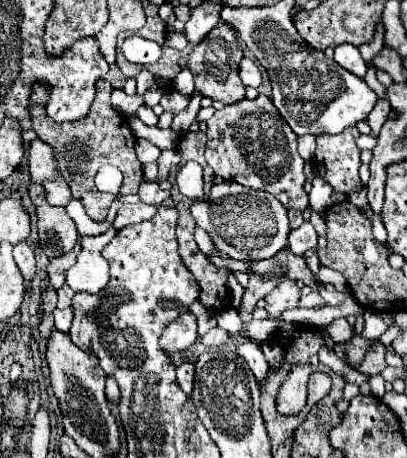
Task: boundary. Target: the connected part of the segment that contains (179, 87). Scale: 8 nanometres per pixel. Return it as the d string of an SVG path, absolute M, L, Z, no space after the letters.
M182 69L180 73L178 73L178 77L174 79L174 89L178 91L178 93L182 93L182 95L192 95L192 91L194 91L194 79L192 79L192 73L188 71L188 69Z

